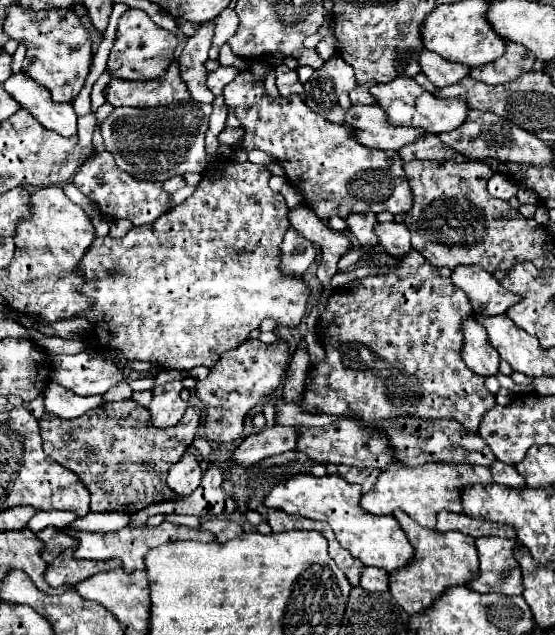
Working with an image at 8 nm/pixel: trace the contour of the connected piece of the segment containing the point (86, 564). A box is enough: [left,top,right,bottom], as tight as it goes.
[46,550,118,586]

